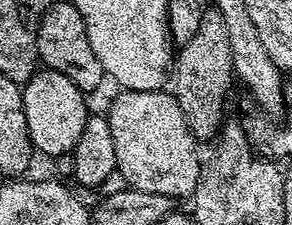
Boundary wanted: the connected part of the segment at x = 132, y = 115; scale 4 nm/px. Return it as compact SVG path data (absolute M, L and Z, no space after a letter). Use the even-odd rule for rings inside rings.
M124 90L117 91L117 96L113 98L112 105L106 109L106 114L110 119L110 132L114 134L114 154L116 155L116 172L119 175L124 175L123 182L129 189L136 189L138 191L145 191L149 194L162 194L171 198L178 198L184 194L188 197L193 195L193 188L200 180L200 170L202 167L202 156L196 152L192 152L192 144L194 145L194 137L189 130L184 126L184 115L182 114L182 106L176 104L175 95L168 94L168 96L160 96L164 94L153 94L150 92L127 92Z

